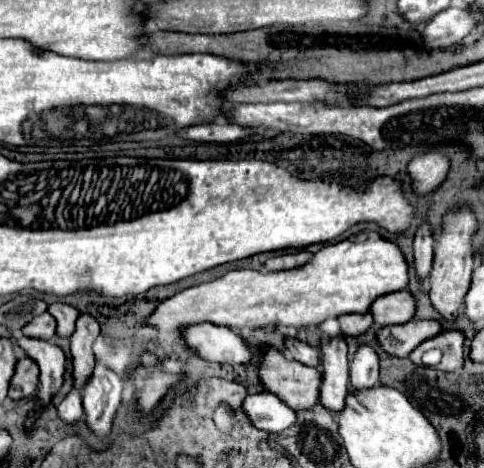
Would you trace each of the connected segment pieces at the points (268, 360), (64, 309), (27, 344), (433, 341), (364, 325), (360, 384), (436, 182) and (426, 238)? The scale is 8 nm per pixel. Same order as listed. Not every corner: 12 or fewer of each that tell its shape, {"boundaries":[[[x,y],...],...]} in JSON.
{"boundaries":[[[262,344],[260,378],[292,410],[320,396],[318,368]],[[62,302],[50,304],[48,312],[56,318],[58,336],[70,336],[78,310]],[[22,338],[18,346],[38,362],[40,388],[26,416],[26,434],[62,388],[64,352],[48,342]],[[446,330],[412,350],[420,364],[424,352],[440,348],[444,358],[436,368],[462,370],[466,358],[464,332]],[[370,312],[344,314],[344,336],[360,336],[374,324]],[[358,346],[350,362],[354,388],[378,384],[380,358]],[[442,150],[416,154],[408,162],[412,192],[428,196],[450,170]],[[422,222],[414,236],[418,276],[432,268],[432,226]]]}

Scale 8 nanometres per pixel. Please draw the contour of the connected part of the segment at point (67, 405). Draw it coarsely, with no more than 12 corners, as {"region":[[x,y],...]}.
{"region":[[74,388],[58,406],[64,422],[82,418],[82,392]]}

